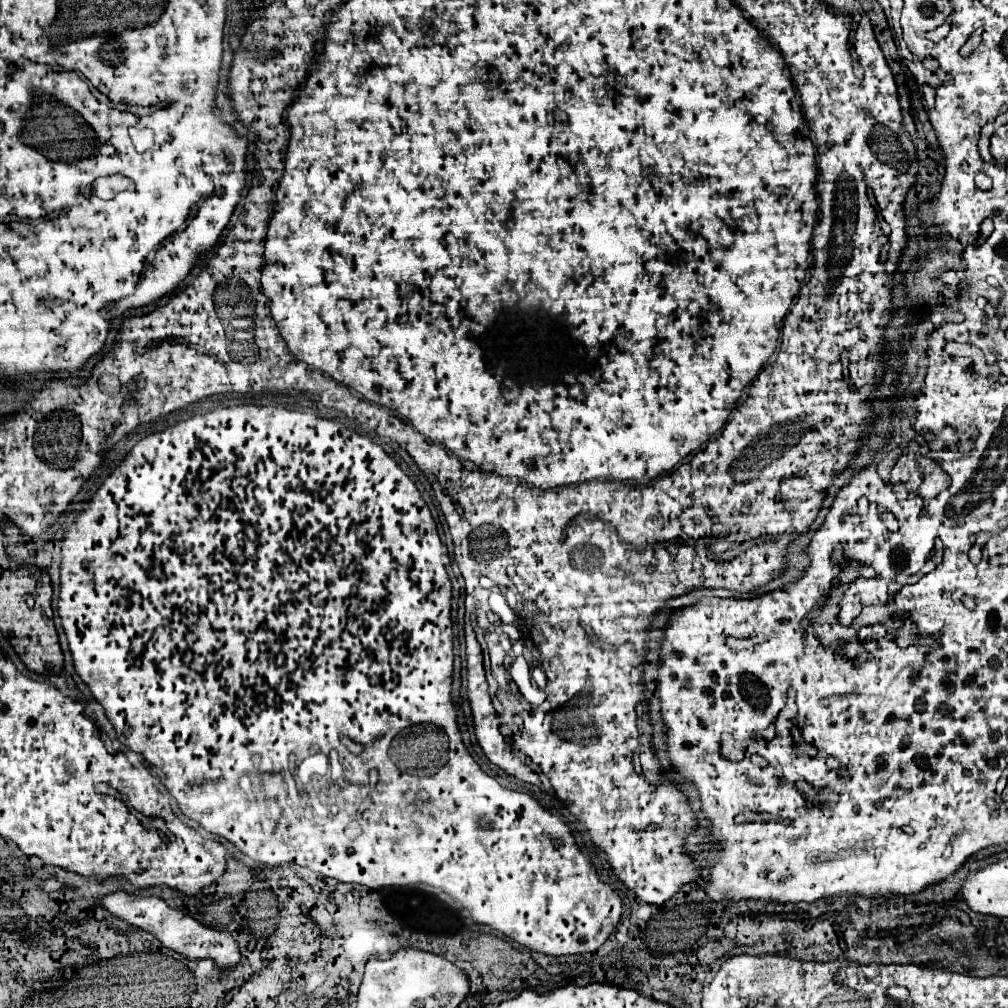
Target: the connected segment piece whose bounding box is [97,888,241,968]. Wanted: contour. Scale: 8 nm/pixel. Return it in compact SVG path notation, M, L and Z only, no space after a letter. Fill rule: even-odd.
M117 888L115 892L97 898L97 906L107 910L109 914L117 916L119 920L125 920L127 924L135 924L137 928L151 932L153 936L159 938L159 942L163 946L167 946L167 948L191 958L191 960L211 958L215 964L223 966L223 968L229 968L241 960L237 942L233 940L233 936L229 932L219 932L219 930L207 928L207 926L199 924L195 918L167 906L165 900L161 900L157 896L131 896L125 890Z

